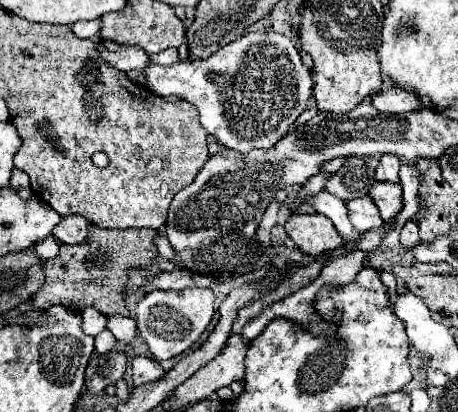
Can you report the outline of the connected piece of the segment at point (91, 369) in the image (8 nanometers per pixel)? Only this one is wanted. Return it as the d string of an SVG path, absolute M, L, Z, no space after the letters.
M94 353L86 367L86 389L94 395L104 391L108 385L114 385L118 379L122 379L126 365L128 363L124 353Z

